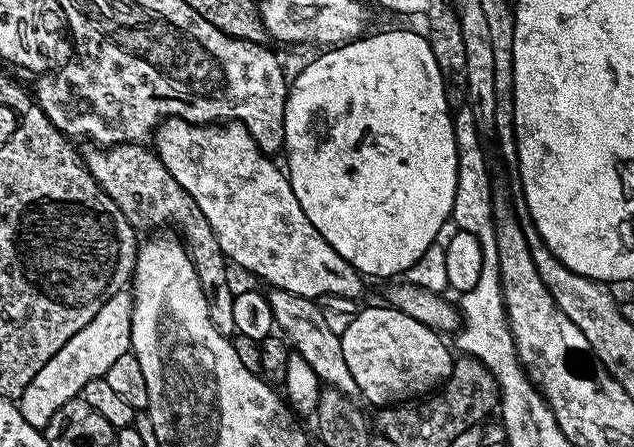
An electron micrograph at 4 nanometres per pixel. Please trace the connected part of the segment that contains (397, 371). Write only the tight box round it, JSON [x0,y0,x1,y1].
[341,305,455,407]

